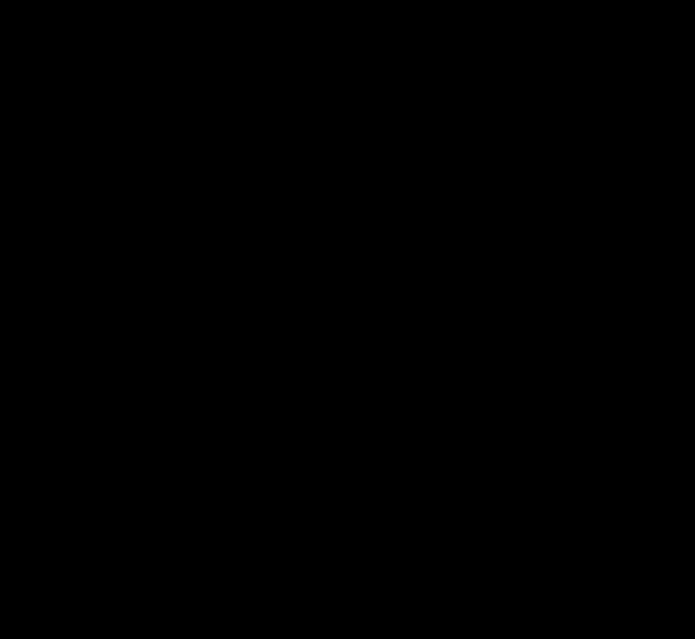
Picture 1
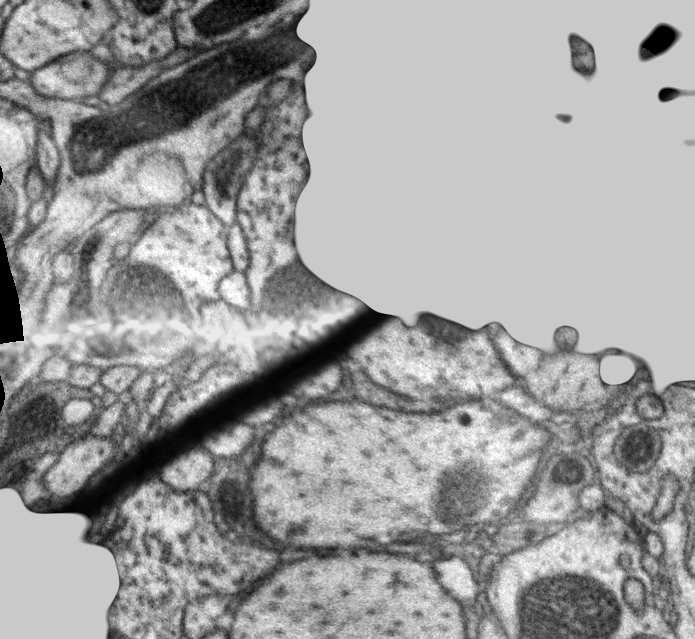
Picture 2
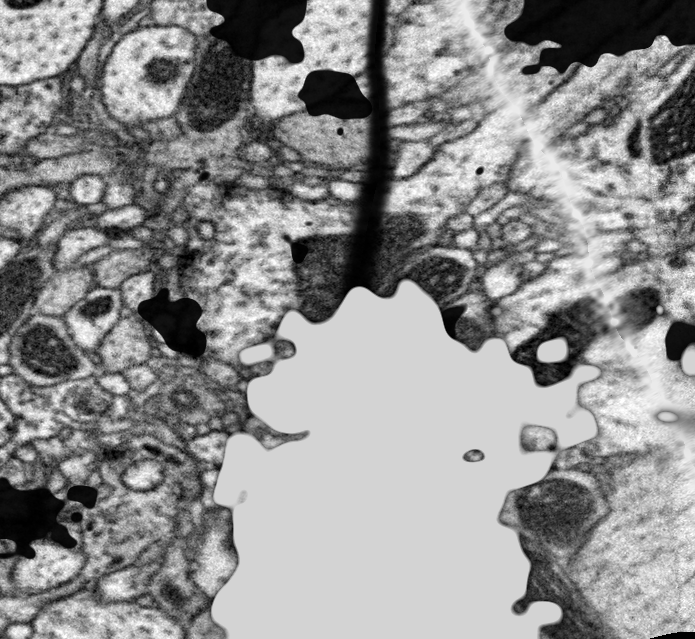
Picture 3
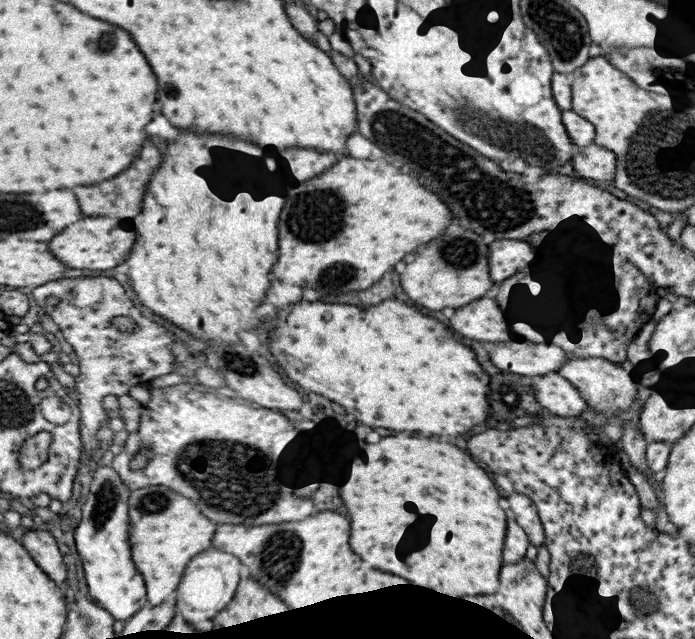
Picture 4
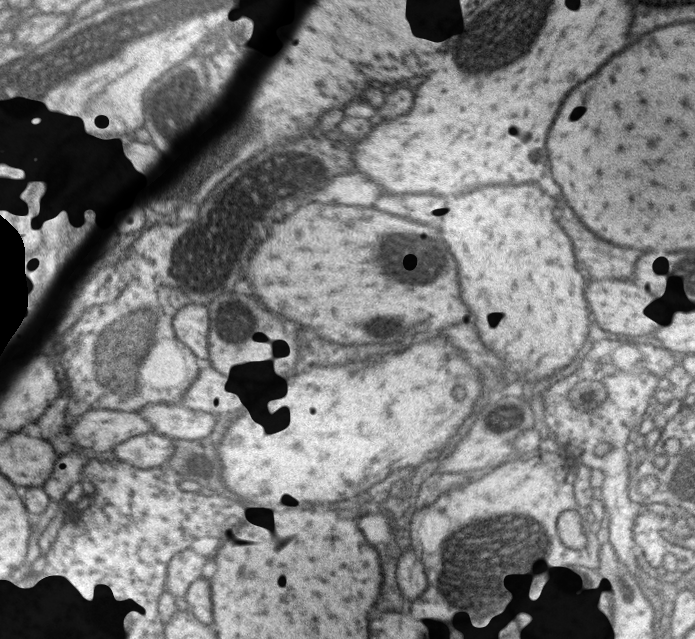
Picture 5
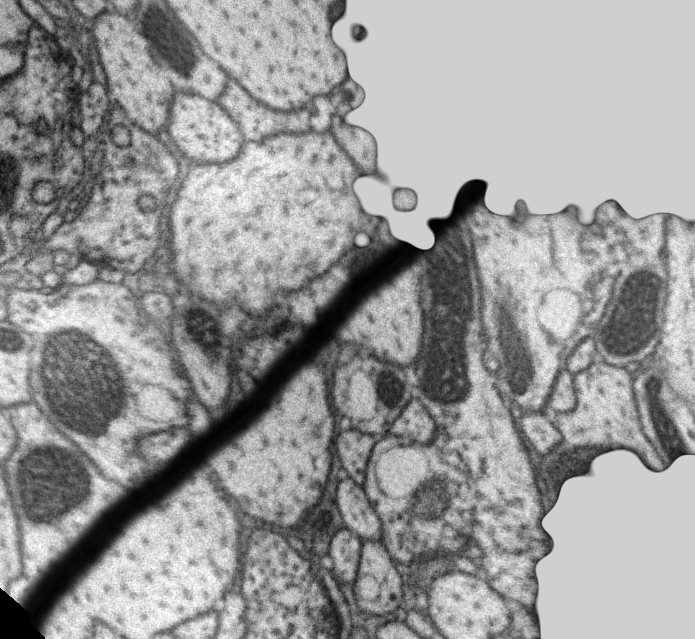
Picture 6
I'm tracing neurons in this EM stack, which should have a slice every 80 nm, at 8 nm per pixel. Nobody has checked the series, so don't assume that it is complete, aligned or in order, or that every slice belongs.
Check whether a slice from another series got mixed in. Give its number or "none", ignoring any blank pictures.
3

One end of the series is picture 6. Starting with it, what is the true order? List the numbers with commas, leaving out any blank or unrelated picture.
6, 4, 5, 2

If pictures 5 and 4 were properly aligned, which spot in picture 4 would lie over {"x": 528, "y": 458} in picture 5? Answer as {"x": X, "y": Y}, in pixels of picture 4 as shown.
{"x": 196, "y": 390}

